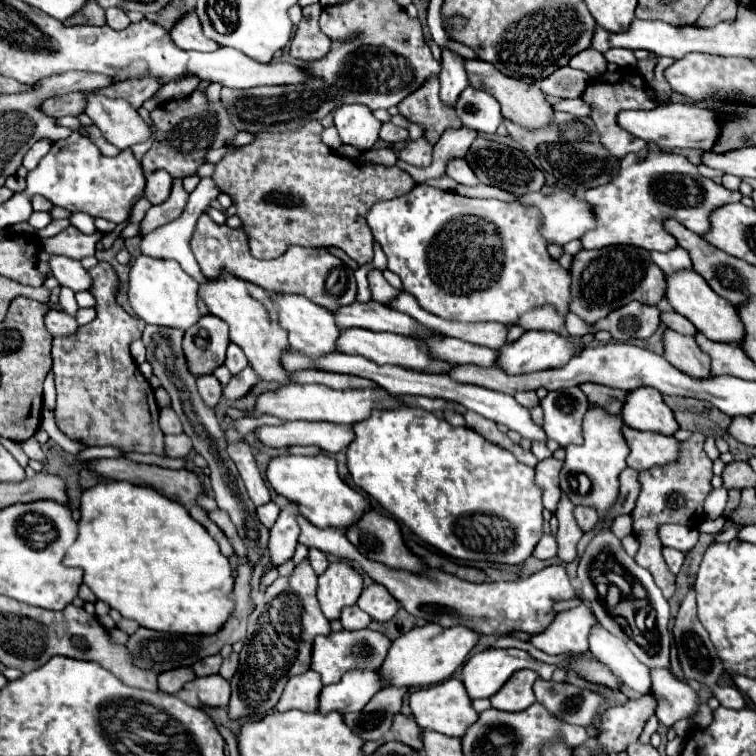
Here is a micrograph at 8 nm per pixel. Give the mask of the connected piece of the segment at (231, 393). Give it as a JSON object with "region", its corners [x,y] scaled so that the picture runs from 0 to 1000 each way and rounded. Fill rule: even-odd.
{"region":[[[324,487],[321,492],[316,492],[313,497],[306,500],[306,505],[295,513],[295,524],[303,529],[319,529],[329,521],[329,516],[340,508],[340,495],[335,492],[335,487]]]}

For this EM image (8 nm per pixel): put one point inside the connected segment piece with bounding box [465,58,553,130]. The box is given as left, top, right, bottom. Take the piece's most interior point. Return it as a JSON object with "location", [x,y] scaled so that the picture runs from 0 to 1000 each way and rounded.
{"location":[694,138]}

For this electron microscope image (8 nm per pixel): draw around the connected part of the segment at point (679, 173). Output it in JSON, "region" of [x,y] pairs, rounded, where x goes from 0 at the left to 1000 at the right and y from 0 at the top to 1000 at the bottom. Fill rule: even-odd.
{"region":[[[858,190],[858,206],[843,212],[832,204],[821,209],[819,228],[808,241],[782,249],[771,257],[771,265],[784,275],[790,299],[774,312],[769,312],[769,325],[774,331],[790,331],[811,323],[832,323],[853,331],[885,331],[893,328],[890,312],[877,302],[880,288],[901,294],[919,310],[933,310],[938,304],[938,280],[954,270],[978,267],[980,254],[967,254],[954,243],[946,243],[940,235],[930,235],[909,209],[898,204],[882,204],[872,193]]]}

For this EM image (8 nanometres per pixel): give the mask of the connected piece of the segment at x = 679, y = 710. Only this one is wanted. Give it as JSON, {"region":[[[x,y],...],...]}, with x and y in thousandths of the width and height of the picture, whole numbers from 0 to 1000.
{"region":[[[861,886],[864,921],[869,923],[869,950],[880,960],[890,960],[896,952],[909,952],[925,939],[925,918],[906,902],[896,899],[885,886]]]}

